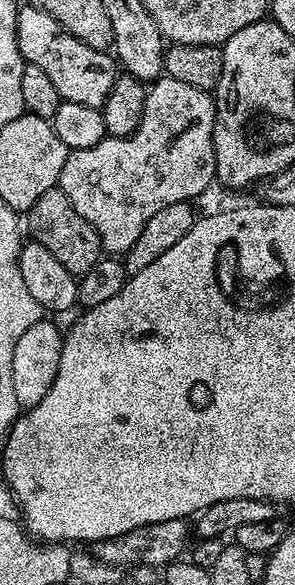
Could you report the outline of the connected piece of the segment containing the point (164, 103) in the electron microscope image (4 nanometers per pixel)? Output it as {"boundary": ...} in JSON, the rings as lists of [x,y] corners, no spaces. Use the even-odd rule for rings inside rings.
{"boundary":[[[161,76],[146,90],[144,115],[140,127],[131,137],[107,136],[96,147],[71,149],[64,159],[57,188],[68,195],[72,207],[92,223],[100,235],[103,250],[110,255],[125,255],[140,239],[144,223],[164,207],[181,201],[193,202],[210,184],[216,181],[216,155],[214,154],[214,99],[207,90],[180,83],[180,79]]]}

